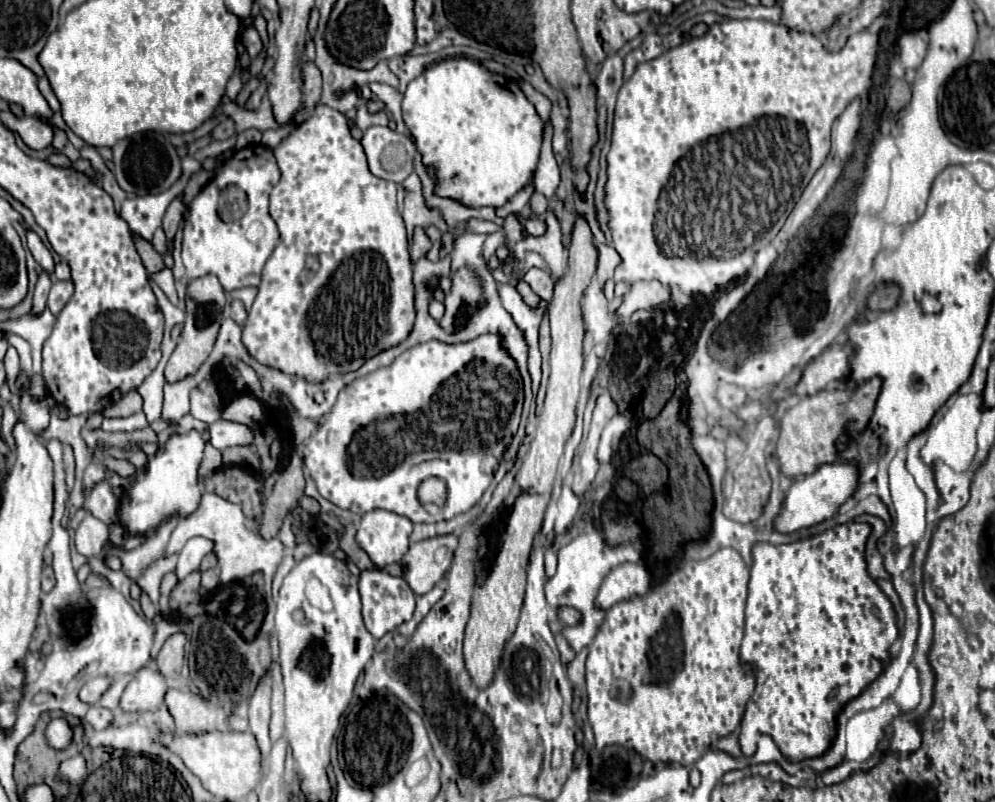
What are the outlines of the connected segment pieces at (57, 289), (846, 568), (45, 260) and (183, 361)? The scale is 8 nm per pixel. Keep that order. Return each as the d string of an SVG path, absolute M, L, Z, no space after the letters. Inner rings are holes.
M71 281L53 283L53 287L49 291L49 299L47 299L47 307L51 309L51 313L57 315L67 305L71 295L73 295L73 283Z
M851 521L789 545L757 543L753 547L741 661L753 665L757 685L741 719L743 755L755 753L757 733L769 733L791 761L821 755L835 735L835 717L841 707L857 697L889 661L889 647L899 631L889 599L867 573L865 541L869 533L867 523ZM875 603L881 603L881 619L875 615Z
M25 225L25 231L27 231L27 247L29 247L29 251L31 251L31 255L35 257L35 261L49 273L49 275L53 275L53 257L51 257L51 253L49 253L49 249L41 243L41 239L39 239L39 235L35 233L35 231L31 231L27 225Z
M205 275L205 277L197 277L189 283L187 289L187 319L183 325L183 333L179 337L179 343L171 355L171 359L167 361L165 367L165 379L167 383L177 383L193 373L197 373L197 369L205 363L205 359L209 357L219 325L221 325L221 313L225 307L225 291L221 287L221 283L217 281L215 275Z

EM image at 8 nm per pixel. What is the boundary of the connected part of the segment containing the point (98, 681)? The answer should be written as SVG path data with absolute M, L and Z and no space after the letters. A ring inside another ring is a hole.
M95 677L95 679L87 681L87 683L81 687L81 691L79 691L79 699L81 699L83 703L89 703L89 705L99 703L103 691L109 689L109 683L111 683L111 681L109 681L107 677Z

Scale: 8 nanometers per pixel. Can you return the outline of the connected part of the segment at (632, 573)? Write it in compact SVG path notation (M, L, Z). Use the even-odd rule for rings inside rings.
M623 563L605 577L595 605L601 609L609 609L611 605L631 599L633 595L645 595L649 591L649 585L651 577L643 565Z

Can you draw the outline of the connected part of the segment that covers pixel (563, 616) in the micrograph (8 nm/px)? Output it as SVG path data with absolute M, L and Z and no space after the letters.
M559 607L557 609L557 619L565 625L575 625L575 623L579 623L581 613L577 613L573 607Z

